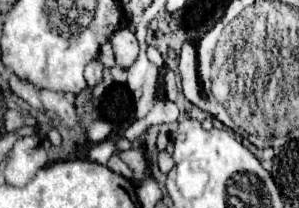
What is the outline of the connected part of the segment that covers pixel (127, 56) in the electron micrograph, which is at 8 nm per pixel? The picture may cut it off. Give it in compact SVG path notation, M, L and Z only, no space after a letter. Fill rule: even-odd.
M122 28L112 36L112 48L116 56L116 66L122 70L128 70L136 58L138 58L138 42L130 28Z

